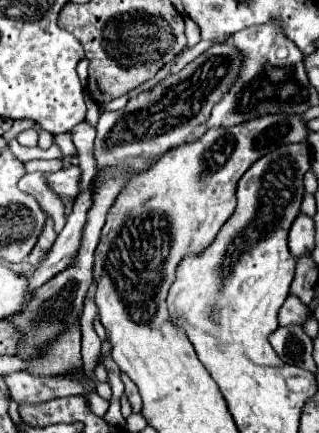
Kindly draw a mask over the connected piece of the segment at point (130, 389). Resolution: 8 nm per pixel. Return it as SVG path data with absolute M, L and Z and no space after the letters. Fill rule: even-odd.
M121 372L121 379L125 385L124 394L127 396L132 406L133 412L140 412L142 407L142 400L138 400L141 399L141 397L136 385L123 372Z

